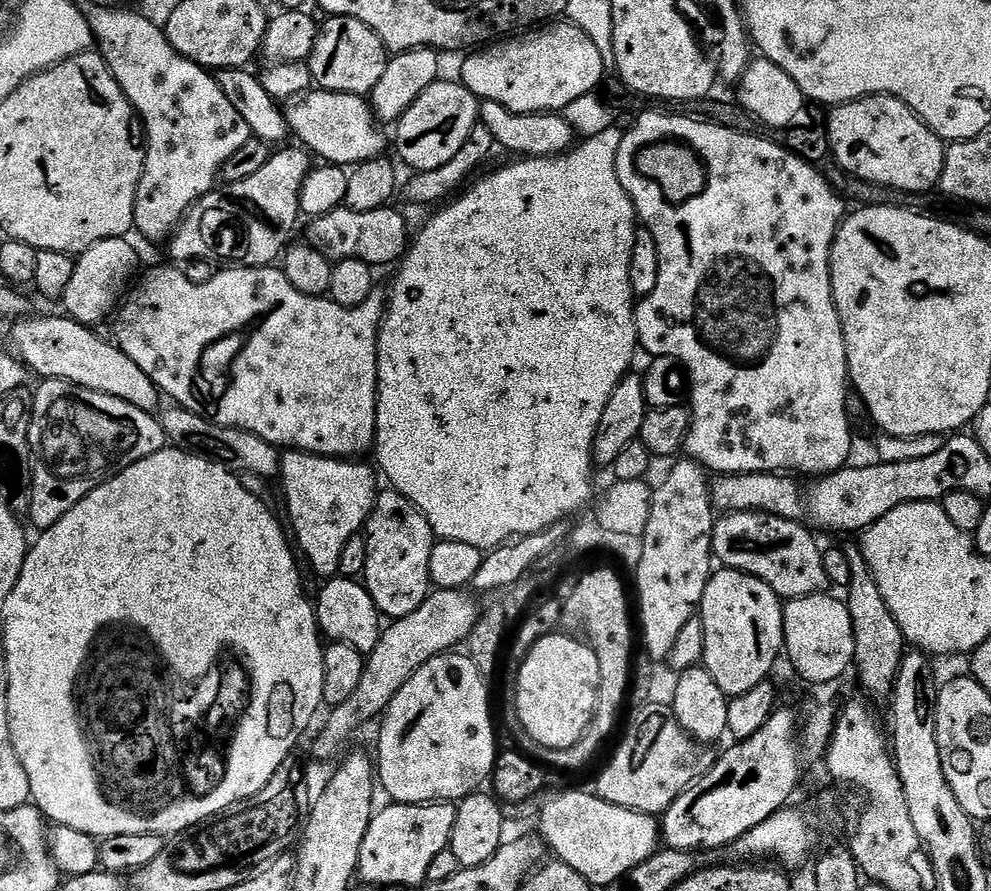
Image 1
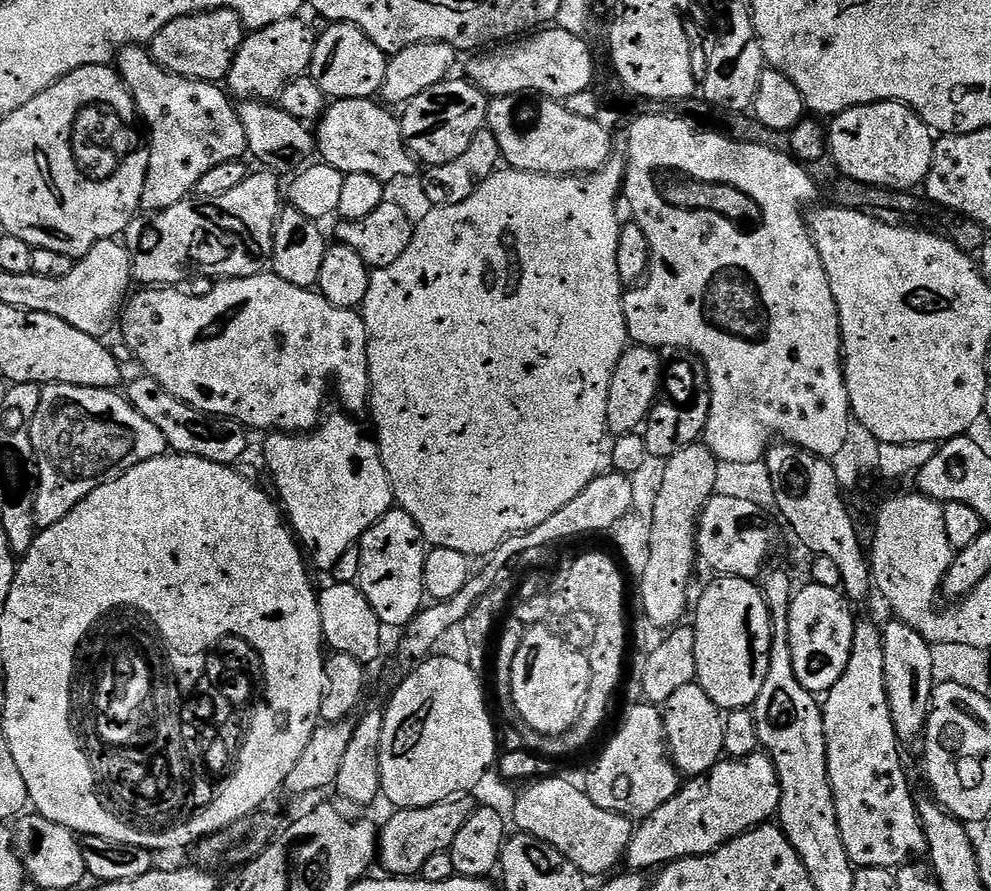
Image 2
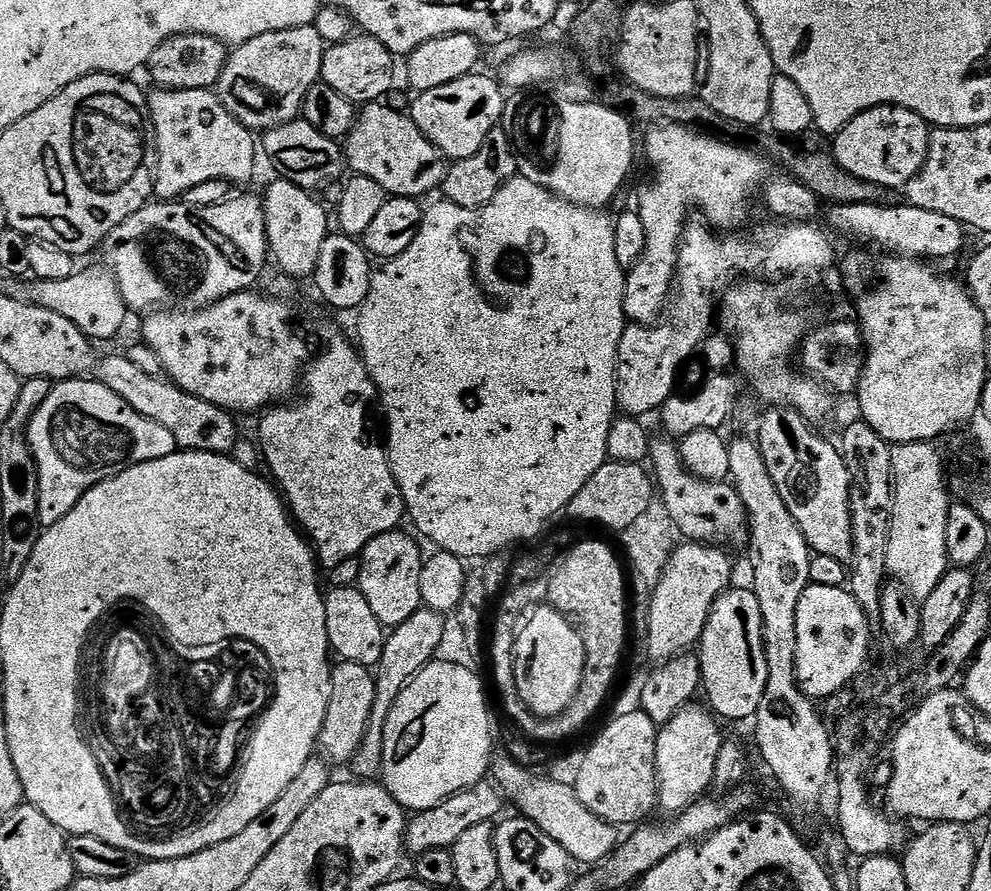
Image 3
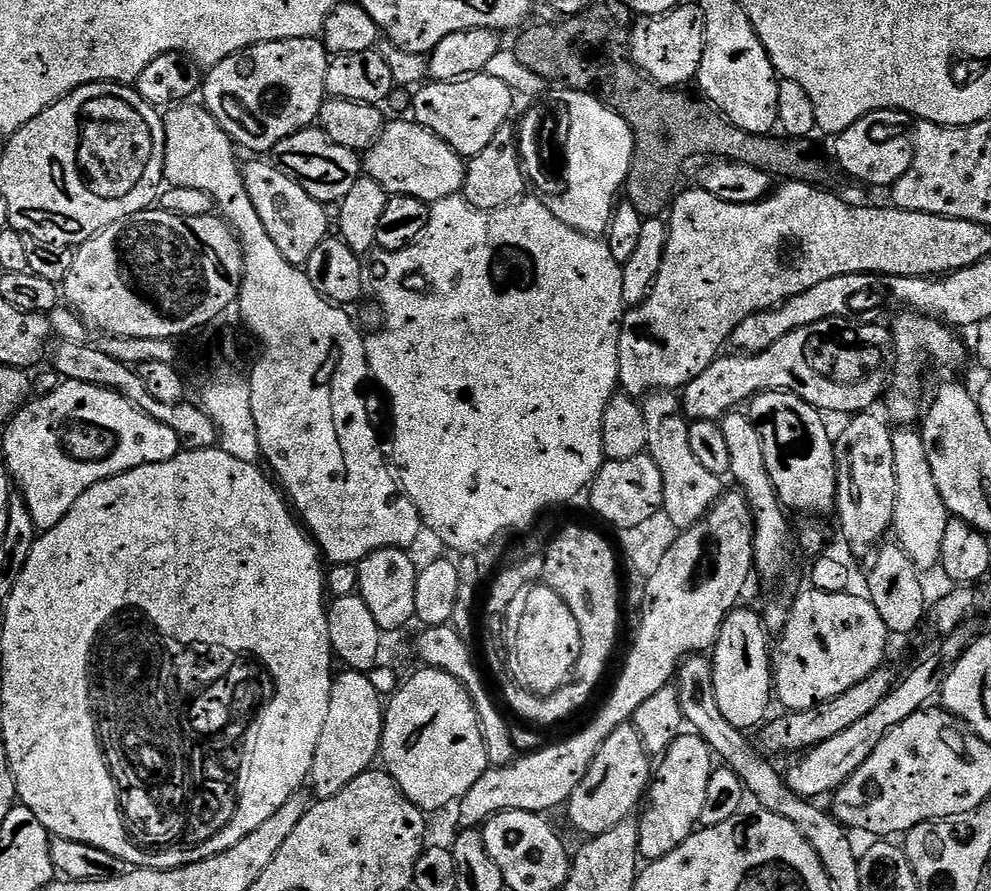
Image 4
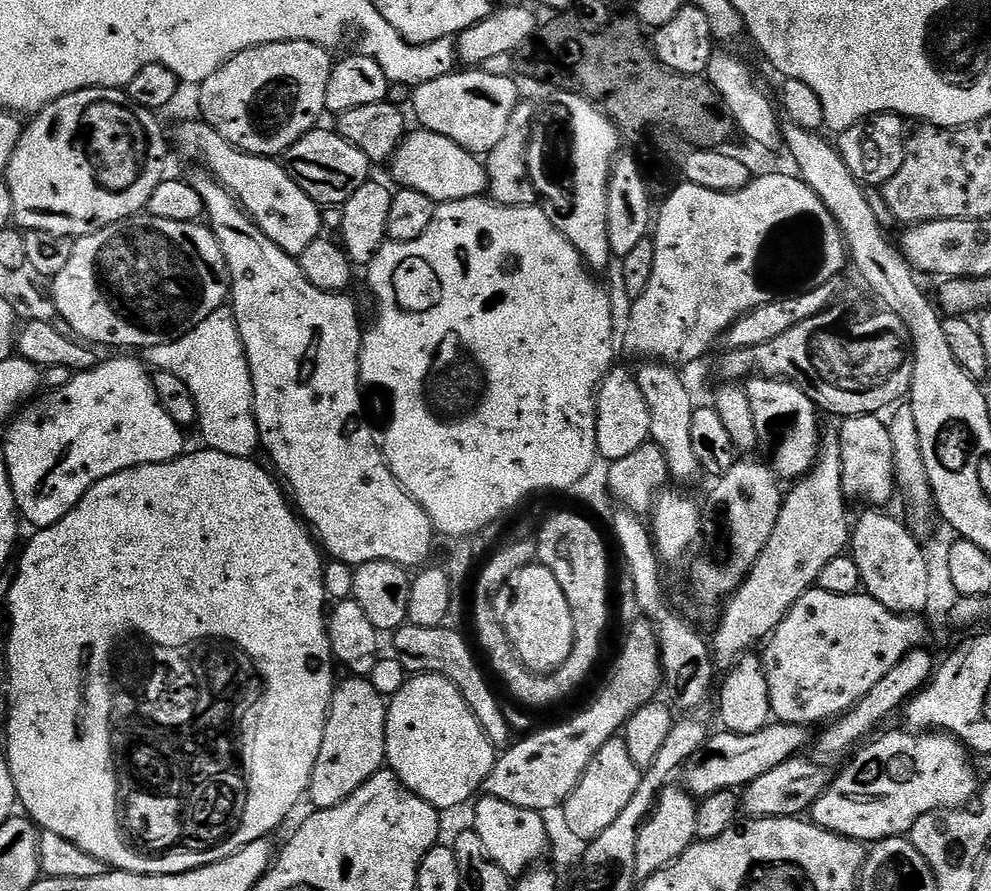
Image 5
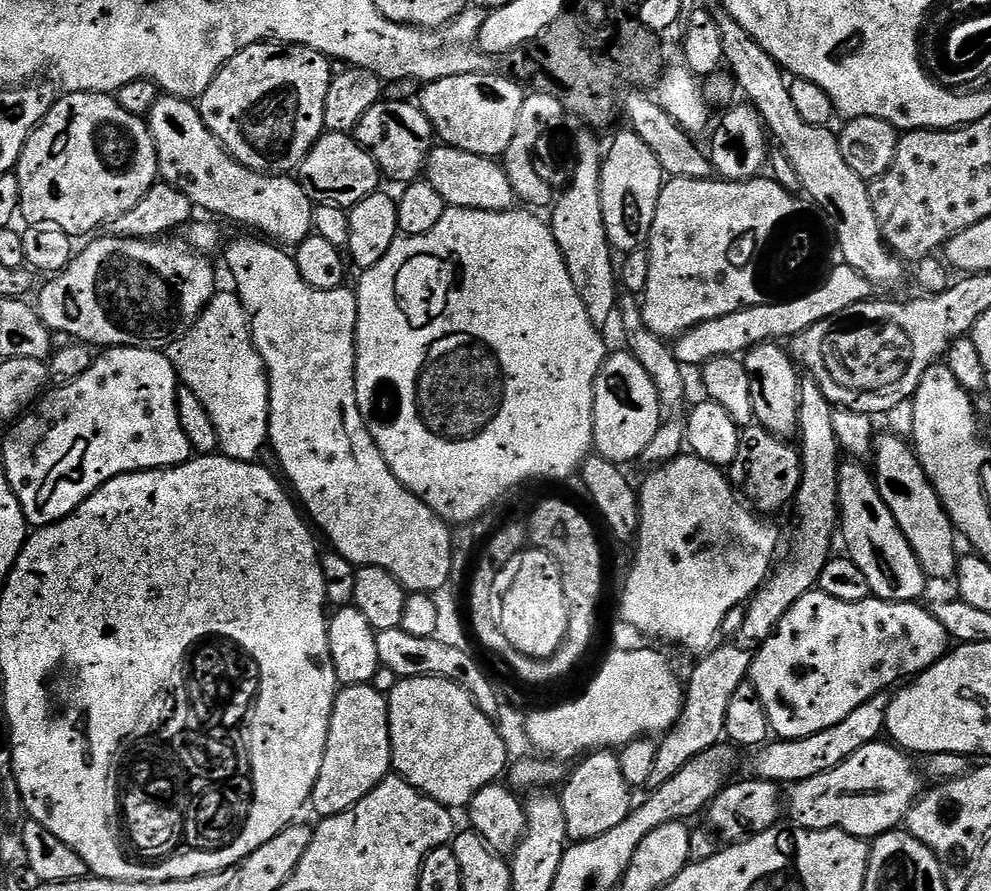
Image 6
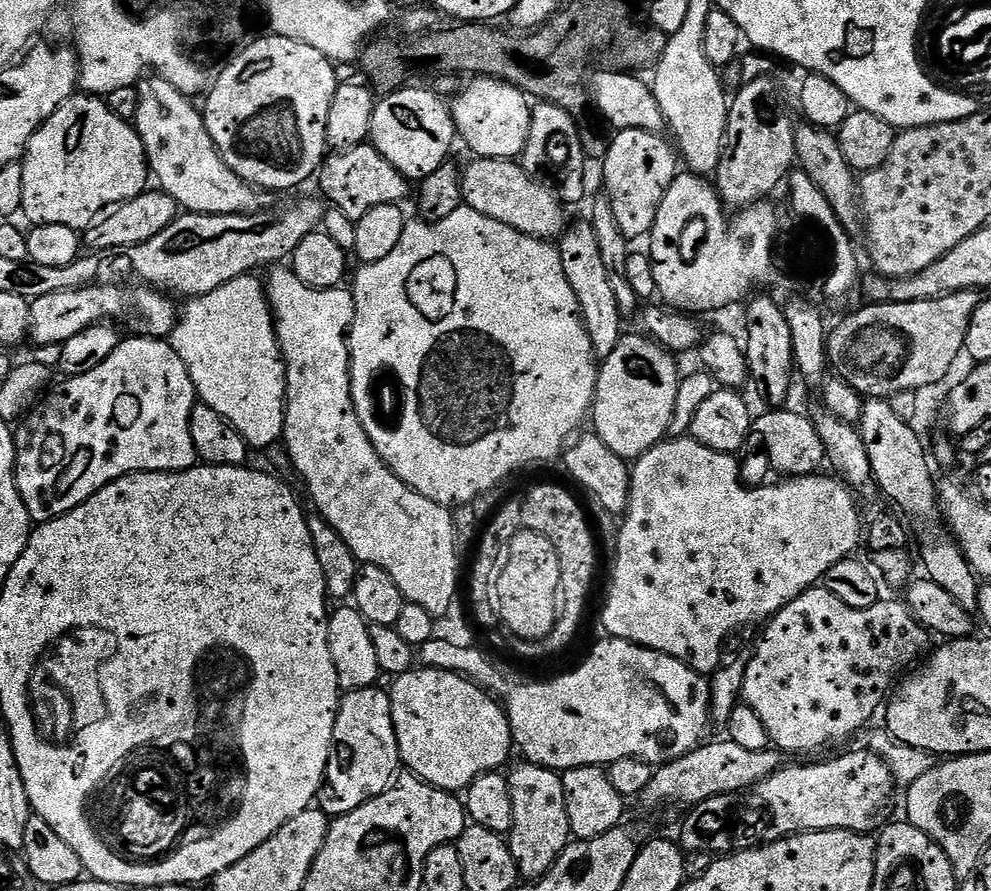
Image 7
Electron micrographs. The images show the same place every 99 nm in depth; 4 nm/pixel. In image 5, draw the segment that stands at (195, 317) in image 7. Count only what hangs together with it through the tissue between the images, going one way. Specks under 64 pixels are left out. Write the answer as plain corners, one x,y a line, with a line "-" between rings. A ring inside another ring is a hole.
231,307
214,310
214,314
210,314
202,326
190,330
188,336
143,349
142,356
149,369
169,372
186,382
190,394
194,394
200,436
211,451
230,454
234,458
257,455
260,431
254,408
254,386
244,343
238,334
236,315

